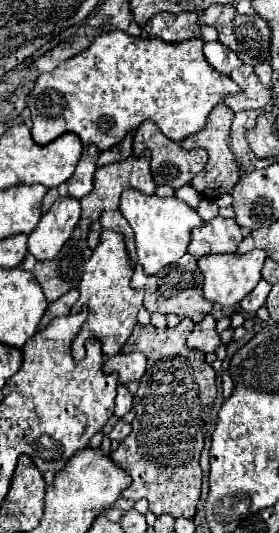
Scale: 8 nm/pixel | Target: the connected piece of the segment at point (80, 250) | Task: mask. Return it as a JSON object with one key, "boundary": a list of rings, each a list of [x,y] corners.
{"boundary":[[[68,240],[54,260],[40,262],[32,254],[28,254],[22,268],[36,276],[46,294],[46,300],[54,302],[62,294],[78,286],[84,262],[90,256],[92,250],[86,246],[84,240]]]}

